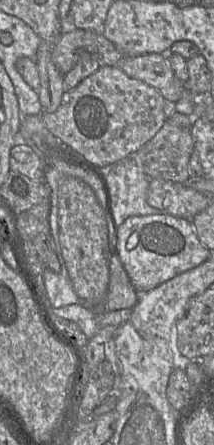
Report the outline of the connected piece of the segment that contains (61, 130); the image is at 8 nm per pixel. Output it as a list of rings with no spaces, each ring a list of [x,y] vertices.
[[[102,65],[83,79],[75,88],[64,91],[62,100],[54,112],[42,112],[41,118],[48,130],[65,145],[71,153],[81,155],[100,167],[116,163],[138,151],[161,129],[168,117],[168,103],[163,96],[146,83],[127,76],[116,65]]]

